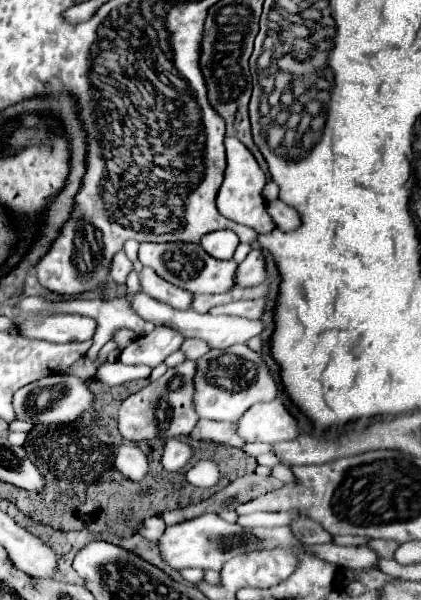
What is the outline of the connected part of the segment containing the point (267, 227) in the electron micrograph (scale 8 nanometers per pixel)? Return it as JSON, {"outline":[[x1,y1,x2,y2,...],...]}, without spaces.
{"outline":[[226,137,224,145,226,145,226,171,224,171,224,181,222,181,218,197,216,197,220,213,224,217,236,221,236,223,252,227,256,233,268,233,268,231,272,231,274,223,270,221,268,213,264,211,264,199,260,197,260,191,266,185,268,177,258,167,258,163,252,157,252,153,238,139]]}

